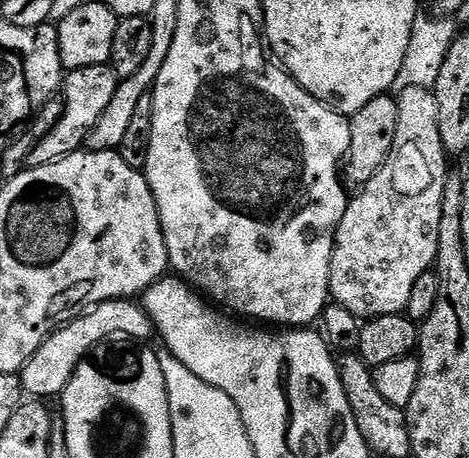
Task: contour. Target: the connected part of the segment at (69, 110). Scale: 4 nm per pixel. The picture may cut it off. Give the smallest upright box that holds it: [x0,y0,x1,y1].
[29,65,120,165]

